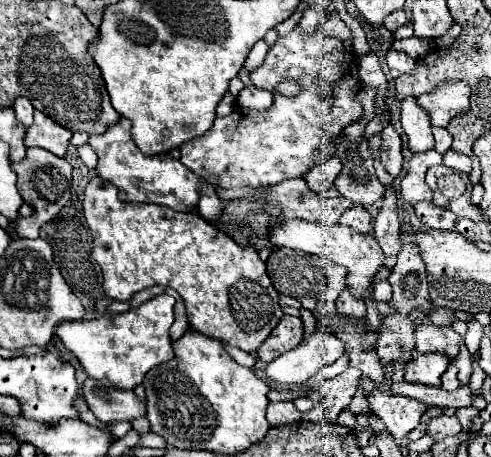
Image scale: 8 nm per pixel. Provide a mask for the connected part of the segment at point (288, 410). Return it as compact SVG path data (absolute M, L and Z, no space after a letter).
M276 402L270 404L270 424L286 424L286 422L298 422L302 418L302 412L292 402Z

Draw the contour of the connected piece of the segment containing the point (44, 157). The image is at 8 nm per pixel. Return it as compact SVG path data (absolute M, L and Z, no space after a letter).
M28 148L26 158L20 164L14 164L14 172L18 174L18 188L26 204L32 206L32 216L19 217L15 223L17 234L22 238L36 239L40 236L40 228L48 222L64 222L64 214L60 210L70 200L70 182L72 182L72 166L64 160L46 152L42 148Z

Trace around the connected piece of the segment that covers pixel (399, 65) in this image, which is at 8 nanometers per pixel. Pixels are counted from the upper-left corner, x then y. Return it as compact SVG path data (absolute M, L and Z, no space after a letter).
M390 50L386 54L386 62L388 62L388 68L398 70L402 74L412 74L412 70L416 68L416 60L414 58L410 58L404 52L396 52L396 50Z

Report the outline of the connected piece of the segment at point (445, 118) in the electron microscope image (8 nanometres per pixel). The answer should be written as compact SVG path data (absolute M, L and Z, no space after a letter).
M446 80L440 88L418 96L418 104L430 114L432 126L448 126L454 116L470 110L470 86L464 80Z

